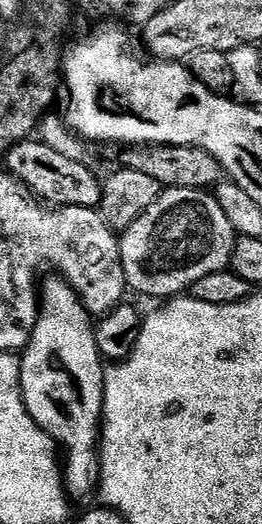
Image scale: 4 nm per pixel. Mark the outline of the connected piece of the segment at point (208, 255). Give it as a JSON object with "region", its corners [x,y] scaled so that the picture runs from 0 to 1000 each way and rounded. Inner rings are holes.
{"region":[[[641,361],[458,452],[458,487],[500,553],[557,567],[660,571],[760,534],[878,511],[901,447],[870,410],[782,361]]]}

